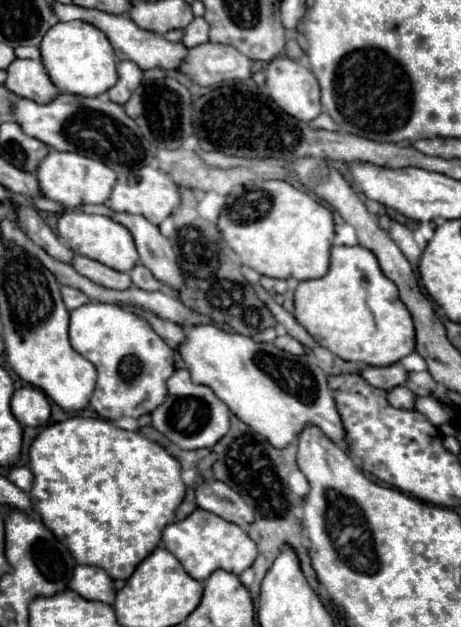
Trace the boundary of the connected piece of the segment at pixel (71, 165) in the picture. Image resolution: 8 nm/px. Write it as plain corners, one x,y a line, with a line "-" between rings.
50,151
48,157
40,163
38,171
40,191
44,197
62,203
66,209
76,209
80,205
100,205
110,199
112,187
116,183
116,173
108,169
102,161
78,155
78,153
62,153
62,151

